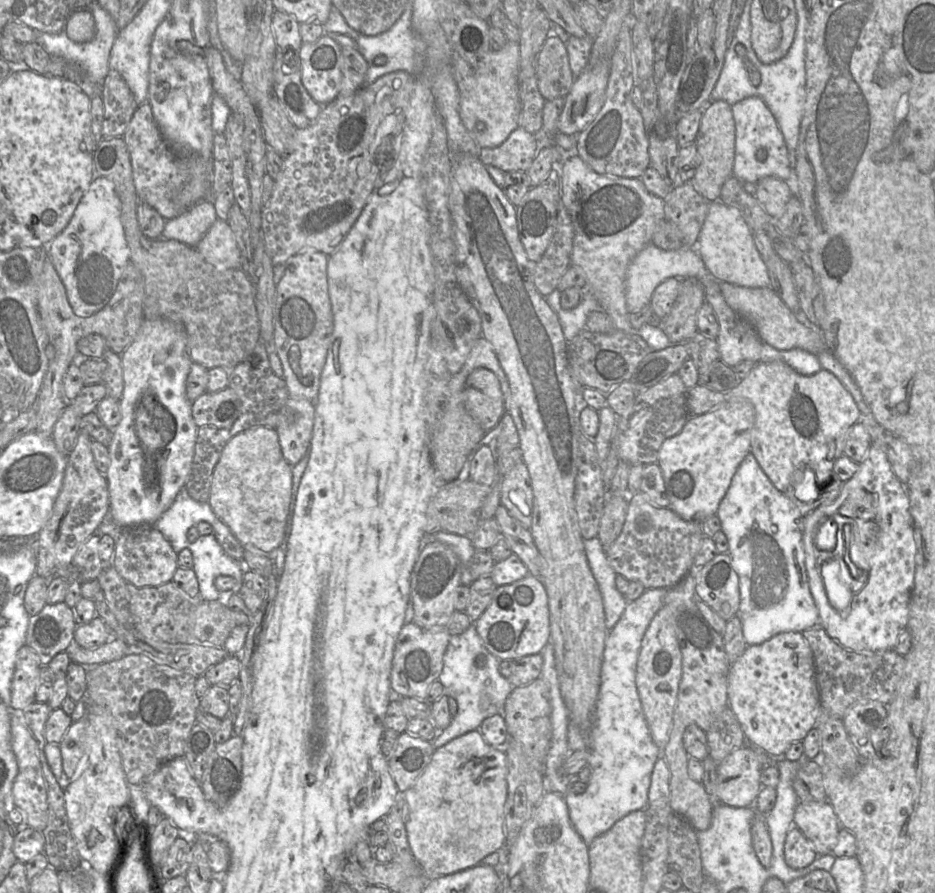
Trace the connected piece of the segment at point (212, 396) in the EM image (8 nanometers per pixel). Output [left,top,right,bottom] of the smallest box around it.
[192,386,240,428]

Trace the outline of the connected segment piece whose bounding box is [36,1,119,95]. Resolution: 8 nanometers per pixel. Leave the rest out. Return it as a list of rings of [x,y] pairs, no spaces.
[[[96,1],[92,3],[89,10],[92,12],[95,21],[95,36],[91,41],[85,43],[74,42],[68,38],[63,30],[57,34],[37,32],[36,42],[39,43],[51,57],[57,57],[58,59],[62,59],[65,62],[77,66],[84,73],[88,81],[100,85],[102,95],[102,83],[110,70],[110,52],[119,30],[111,15]]]

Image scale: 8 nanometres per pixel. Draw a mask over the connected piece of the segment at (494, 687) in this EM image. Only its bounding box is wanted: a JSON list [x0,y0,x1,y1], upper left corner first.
[432,625,514,749]

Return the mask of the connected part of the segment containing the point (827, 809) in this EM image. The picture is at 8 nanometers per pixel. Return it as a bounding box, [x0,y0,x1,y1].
[793,801,841,856]

